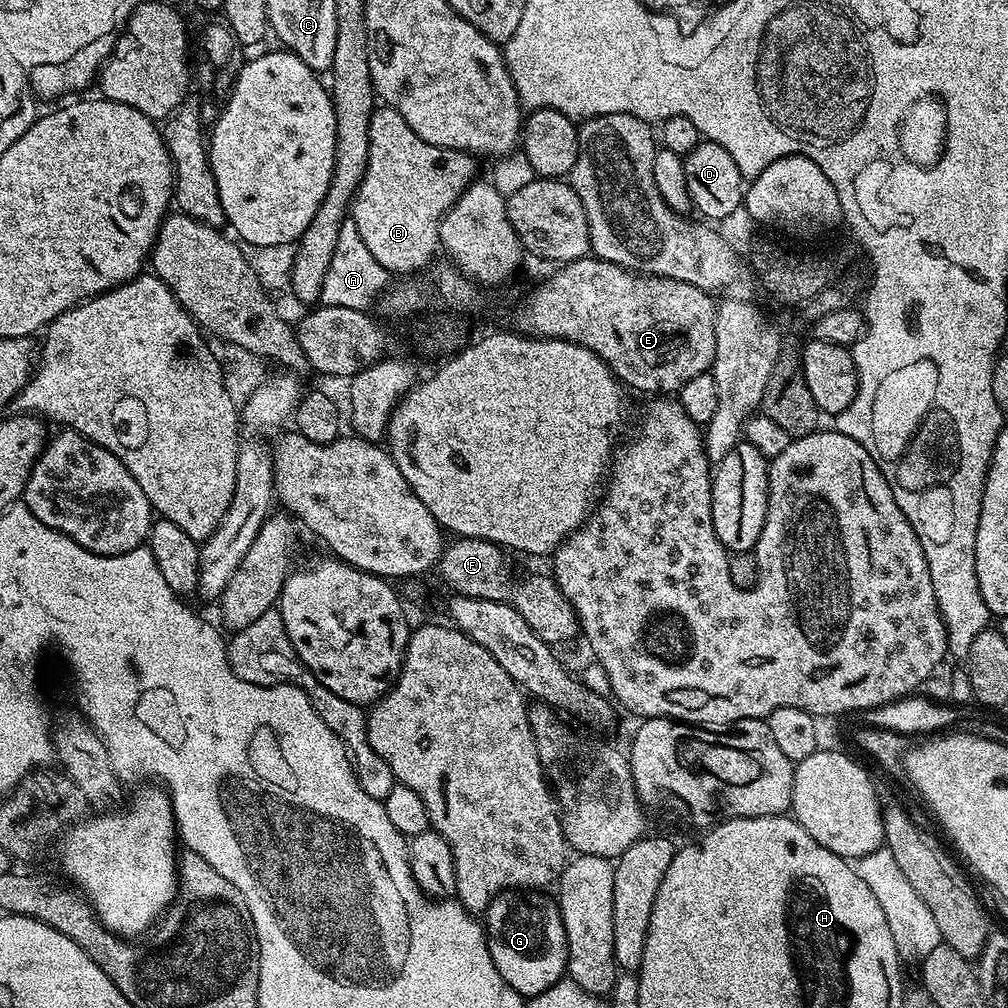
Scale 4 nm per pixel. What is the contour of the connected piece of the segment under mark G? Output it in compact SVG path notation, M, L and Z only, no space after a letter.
M509 890L501 892L488 904L488 911L483 913L482 923L488 938L490 958L494 958L494 966L498 966L498 974L522 998L531 998L550 990L550 986L565 979L568 970L568 947L566 946L566 930L562 926L560 905L548 894L536 890Z

